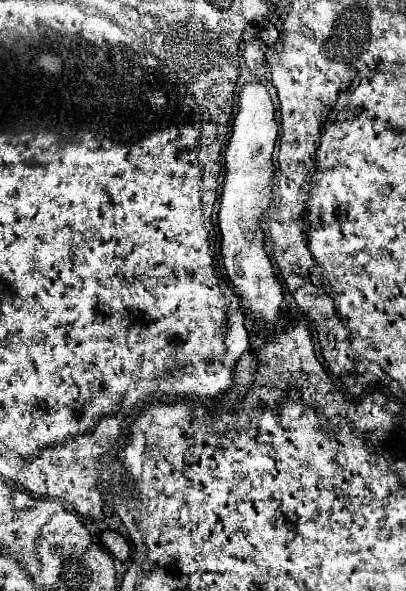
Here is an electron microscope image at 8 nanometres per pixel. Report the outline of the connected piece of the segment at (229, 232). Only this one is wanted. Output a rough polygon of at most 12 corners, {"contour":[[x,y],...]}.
{"contour":[[266,85],[240,91],[220,203],[222,257],[244,308],[274,329],[264,253],[278,135]]}

